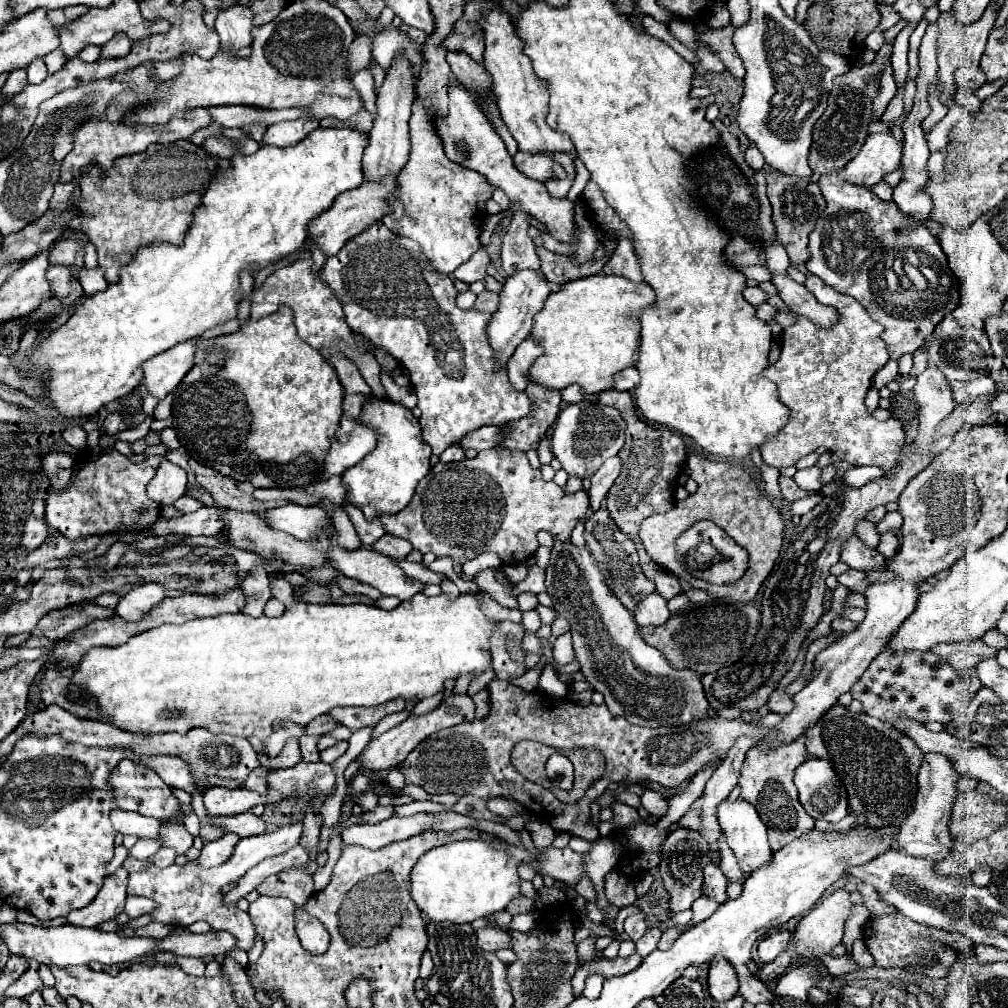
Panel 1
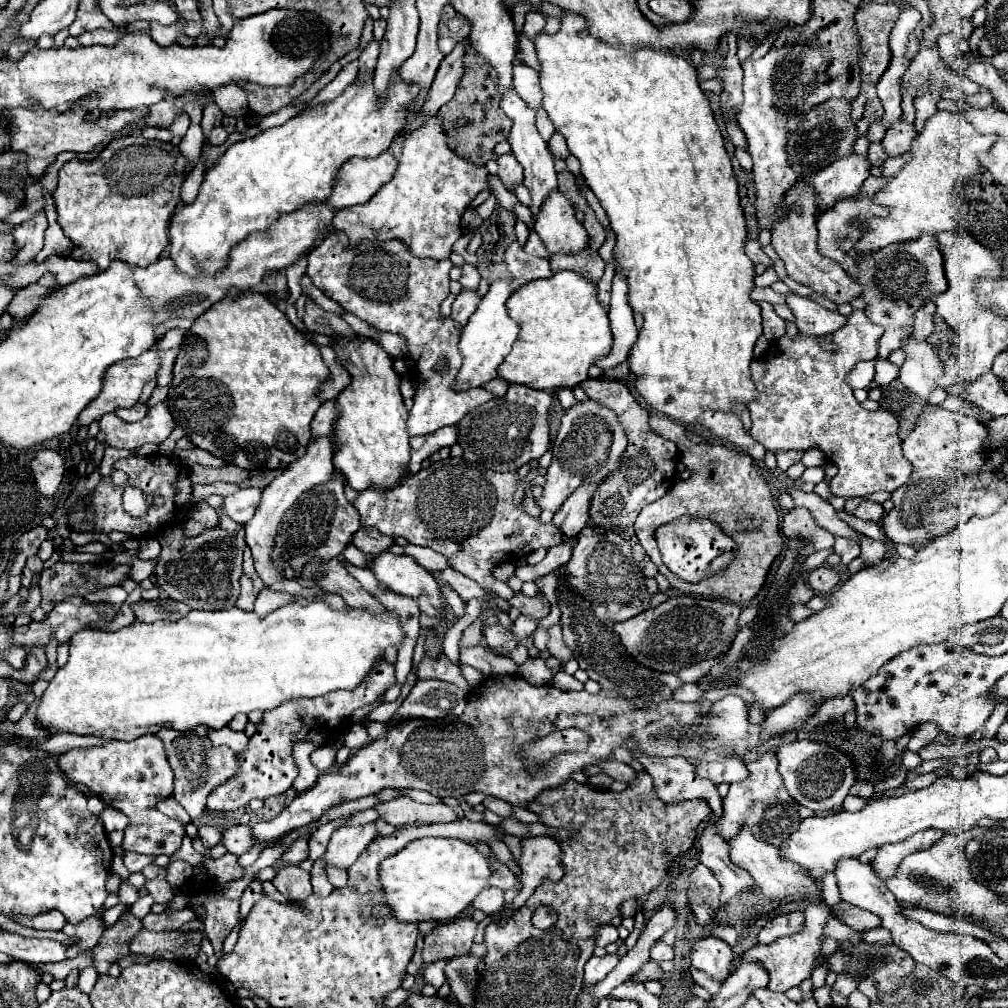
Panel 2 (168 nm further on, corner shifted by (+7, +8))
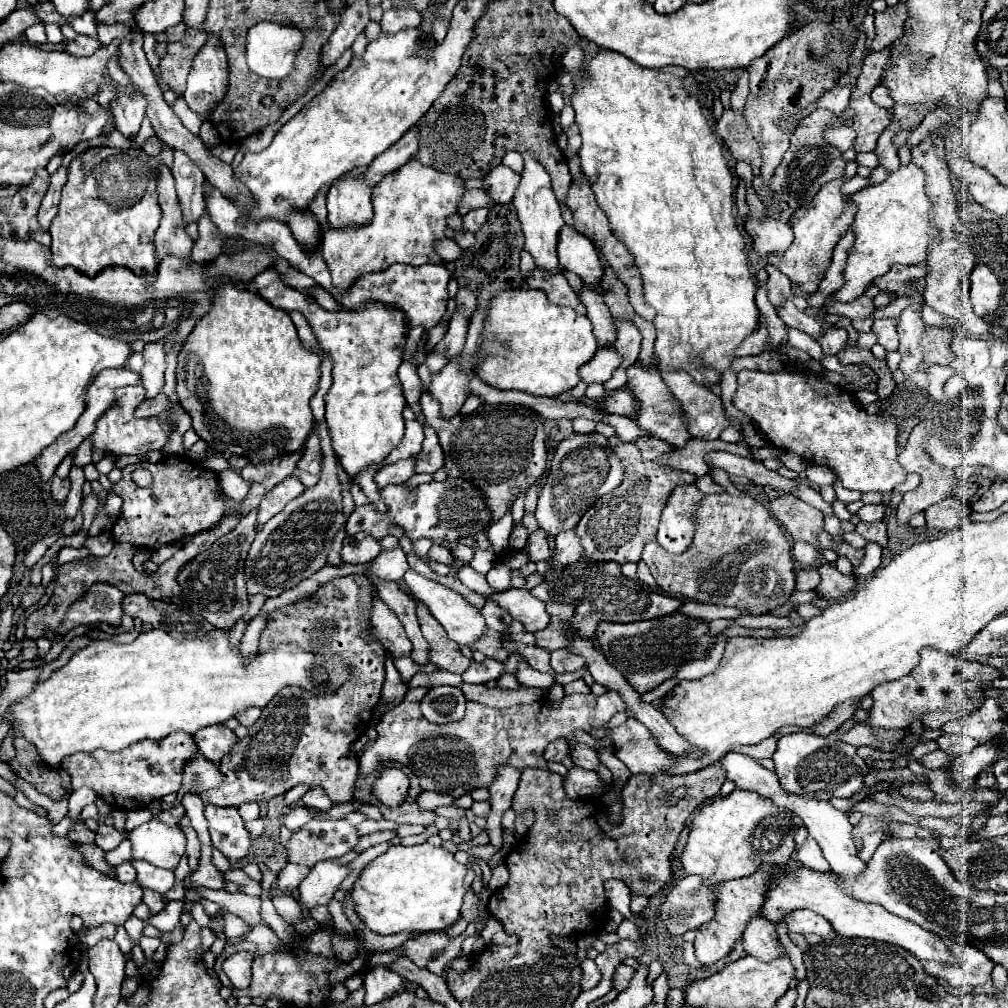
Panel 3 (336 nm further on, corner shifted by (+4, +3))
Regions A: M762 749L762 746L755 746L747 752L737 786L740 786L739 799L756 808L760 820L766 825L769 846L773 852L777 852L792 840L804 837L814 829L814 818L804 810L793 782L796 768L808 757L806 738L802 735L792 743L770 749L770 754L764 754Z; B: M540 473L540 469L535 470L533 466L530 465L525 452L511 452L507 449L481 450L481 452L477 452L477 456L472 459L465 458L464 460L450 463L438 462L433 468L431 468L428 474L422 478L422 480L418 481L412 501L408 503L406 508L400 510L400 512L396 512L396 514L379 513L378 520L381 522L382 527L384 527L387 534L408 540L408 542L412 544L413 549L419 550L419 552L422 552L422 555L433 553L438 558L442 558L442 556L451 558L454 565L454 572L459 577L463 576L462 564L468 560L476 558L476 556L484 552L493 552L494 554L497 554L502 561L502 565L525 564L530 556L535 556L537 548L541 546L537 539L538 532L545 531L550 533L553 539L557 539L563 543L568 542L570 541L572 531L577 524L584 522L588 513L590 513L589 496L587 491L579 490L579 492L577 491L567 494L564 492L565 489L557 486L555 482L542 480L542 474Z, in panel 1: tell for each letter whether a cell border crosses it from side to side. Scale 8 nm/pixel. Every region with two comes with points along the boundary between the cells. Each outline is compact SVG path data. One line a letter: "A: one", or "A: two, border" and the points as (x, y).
A: one
B: one

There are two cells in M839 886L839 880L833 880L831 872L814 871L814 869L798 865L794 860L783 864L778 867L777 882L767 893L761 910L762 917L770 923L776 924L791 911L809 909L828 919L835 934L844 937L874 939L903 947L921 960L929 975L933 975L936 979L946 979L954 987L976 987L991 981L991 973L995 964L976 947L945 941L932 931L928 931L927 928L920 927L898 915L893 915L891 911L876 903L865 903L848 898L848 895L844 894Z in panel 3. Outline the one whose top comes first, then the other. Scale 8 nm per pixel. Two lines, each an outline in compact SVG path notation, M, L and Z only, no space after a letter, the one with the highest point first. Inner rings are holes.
M794 860L783 864L778 867L777 882L767 893L761 910L762 917L776 924L791 911L809 909L828 919L835 934L890 943L910 951L921 961L939 963L940 966L956 967L961 964L957 955L952 954L951 948L940 936L908 919L893 915L891 911L876 903L865 903L848 898L839 886L839 880L833 880L831 872L814 871L814 869L798 865Z
M949 940L946 942L961 964L953 967L921 961L929 975L933 975L936 979L946 979L954 987L976 987L991 981L991 973L995 964L985 953L972 945L959 945Z

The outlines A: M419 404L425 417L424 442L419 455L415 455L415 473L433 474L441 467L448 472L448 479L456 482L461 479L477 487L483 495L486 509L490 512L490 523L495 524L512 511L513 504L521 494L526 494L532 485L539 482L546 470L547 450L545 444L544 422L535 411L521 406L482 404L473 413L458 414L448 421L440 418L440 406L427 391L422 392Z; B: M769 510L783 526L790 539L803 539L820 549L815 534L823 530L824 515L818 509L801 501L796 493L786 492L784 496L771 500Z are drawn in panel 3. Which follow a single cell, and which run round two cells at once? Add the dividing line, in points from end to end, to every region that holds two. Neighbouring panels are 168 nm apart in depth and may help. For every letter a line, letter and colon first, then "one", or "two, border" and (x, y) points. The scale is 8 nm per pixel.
A: two, border (425, 424), (436, 433), (444, 455), (443, 466)
B: one

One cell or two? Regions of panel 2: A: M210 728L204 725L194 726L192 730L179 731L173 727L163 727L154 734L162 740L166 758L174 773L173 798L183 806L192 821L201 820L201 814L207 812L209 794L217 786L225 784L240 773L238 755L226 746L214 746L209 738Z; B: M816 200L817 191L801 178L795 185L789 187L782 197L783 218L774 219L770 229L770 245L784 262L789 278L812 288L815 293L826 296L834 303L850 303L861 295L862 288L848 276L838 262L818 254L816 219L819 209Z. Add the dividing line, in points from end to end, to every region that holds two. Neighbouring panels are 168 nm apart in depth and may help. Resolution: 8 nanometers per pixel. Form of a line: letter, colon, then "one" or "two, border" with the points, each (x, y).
A: one
B: one

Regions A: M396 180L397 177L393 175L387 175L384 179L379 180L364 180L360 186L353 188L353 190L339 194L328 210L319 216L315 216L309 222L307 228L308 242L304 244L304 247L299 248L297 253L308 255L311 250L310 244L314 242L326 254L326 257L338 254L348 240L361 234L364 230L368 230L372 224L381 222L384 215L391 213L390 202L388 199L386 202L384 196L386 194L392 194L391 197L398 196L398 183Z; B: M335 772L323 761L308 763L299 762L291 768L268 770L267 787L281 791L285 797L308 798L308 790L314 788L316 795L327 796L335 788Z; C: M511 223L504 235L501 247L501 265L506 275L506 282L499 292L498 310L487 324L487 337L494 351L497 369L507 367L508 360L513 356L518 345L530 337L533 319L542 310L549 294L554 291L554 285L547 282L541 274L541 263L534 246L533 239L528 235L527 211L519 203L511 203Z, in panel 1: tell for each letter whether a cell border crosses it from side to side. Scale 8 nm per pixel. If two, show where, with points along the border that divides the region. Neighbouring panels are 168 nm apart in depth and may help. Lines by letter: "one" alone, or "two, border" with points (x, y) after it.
A: one
B: one
C: two, border (540, 274), (535, 270), (526, 268), (506, 276)

